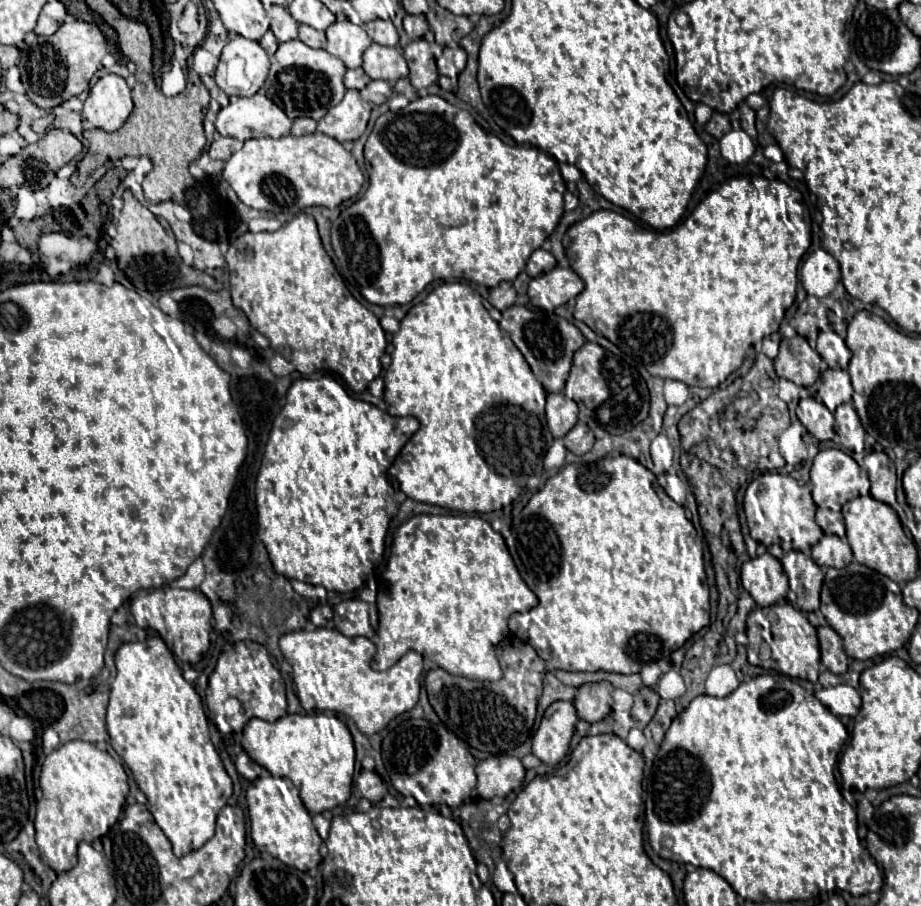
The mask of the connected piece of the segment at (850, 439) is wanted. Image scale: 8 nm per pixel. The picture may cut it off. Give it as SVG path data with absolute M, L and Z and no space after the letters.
M842 404L834 412L836 421L836 436L834 442L848 450L848 452L862 452L864 450L864 436L866 430L860 424L860 418L852 404Z

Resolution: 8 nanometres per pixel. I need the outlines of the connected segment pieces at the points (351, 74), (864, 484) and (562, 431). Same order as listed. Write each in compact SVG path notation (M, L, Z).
M354 68L354 70L348 70L348 72L344 74L344 86L346 86L346 88L362 90L368 82L370 82L370 78L366 76L366 72L364 72L362 68Z
M838 448L820 450L816 454L810 470L810 482L812 482L812 498L818 508L840 510L848 500L854 500L860 496L872 496L867 474L856 464L856 460L852 460L848 454L844 454Z
M548 394L545 405L548 428L554 438L566 436L578 422L578 406L574 400L566 400L564 394Z

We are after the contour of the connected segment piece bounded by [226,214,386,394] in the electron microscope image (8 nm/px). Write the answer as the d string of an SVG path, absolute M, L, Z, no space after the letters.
M300 214L276 232L246 232L226 252L230 272L232 302L242 310L250 324L270 340L274 352L284 356L302 375L310 376L318 370L336 370L346 386L354 392L364 392L368 384L382 370L382 356L386 352L386 332L378 318L366 310L344 286L330 256L326 254L316 222L310 214Z

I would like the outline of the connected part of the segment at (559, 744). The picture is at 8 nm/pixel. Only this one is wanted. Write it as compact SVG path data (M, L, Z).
M554 702L532 738L532 754L544 764L558 764L568 752L576 722L578 714L572 702Z

